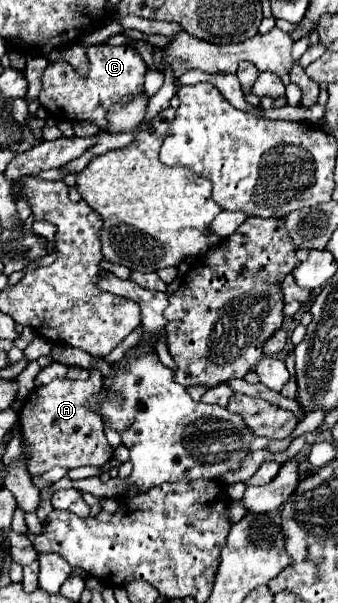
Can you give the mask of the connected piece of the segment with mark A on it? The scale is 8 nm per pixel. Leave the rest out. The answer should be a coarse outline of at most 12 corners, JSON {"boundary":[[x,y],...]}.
{"boundary":[[85,381],[33,389],[18,415],[27,471],[103,467],[113,447]]}

